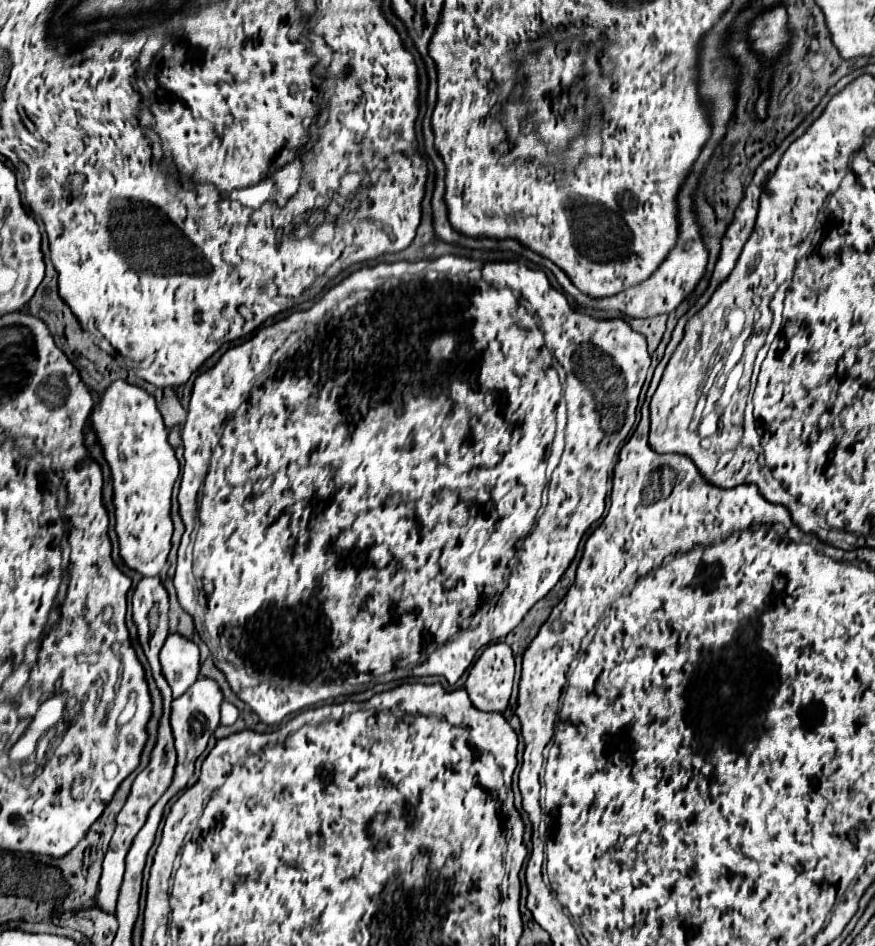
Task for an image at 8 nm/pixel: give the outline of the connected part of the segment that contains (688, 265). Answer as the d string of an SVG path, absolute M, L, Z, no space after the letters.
M688 192L688 198L680 200L678 210L684 212L684 222L680 222L680 240L676 242L676 248L672 248L672 252L668 254L668 260L664 260L664 264L660 264L660 268L654 272L654 276L644 280L644 284L636 284L636 288L626 288L624 292L618 292L616 296L608 296L608 298L600 298L600 300L584 296L580 290L576 290L576 286L568 280L568 276L560 268L556 268L550 260L540 258L536 252L532 252L528 248L526 248L526 258L536 262L536 264L540 264L540 266L550 268L554 272L556 280L560 282L560 286L570 296L574 296L580 306L596 308L596 310L618 310L618 312L628 314L630 318L650 318L650 316L658 316L658 314L670 314L696 288L698 280L702 278L702 274L706 270L706 262L708 262L708 250L704 248L700 230L696 226L696 216L694 216L690 192Z

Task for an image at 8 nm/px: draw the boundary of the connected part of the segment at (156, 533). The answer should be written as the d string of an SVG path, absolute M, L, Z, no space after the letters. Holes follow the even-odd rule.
M116 380L100 396L96 410L90 416L90 424L96 432L96 442L102 446L104 458L112 470L120 556L128 568L140 572L142 576L158 576L170 552L170 496L180 474L180 464L172 446L168 444L168 430L164 428L156 400L146 390L124 380ZM132 486L138 488L136 504Z

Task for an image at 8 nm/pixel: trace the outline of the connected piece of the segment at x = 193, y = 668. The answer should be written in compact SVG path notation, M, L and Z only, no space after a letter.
M170 634L160 650L164 678L172 688L172 696L182 696L196 680L200 670L200 650L194 642L180 634Z

